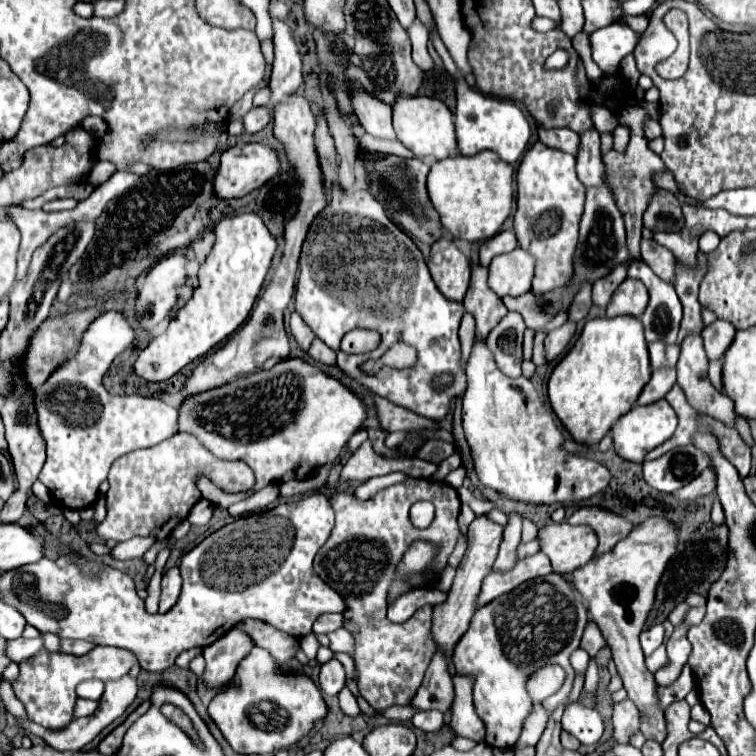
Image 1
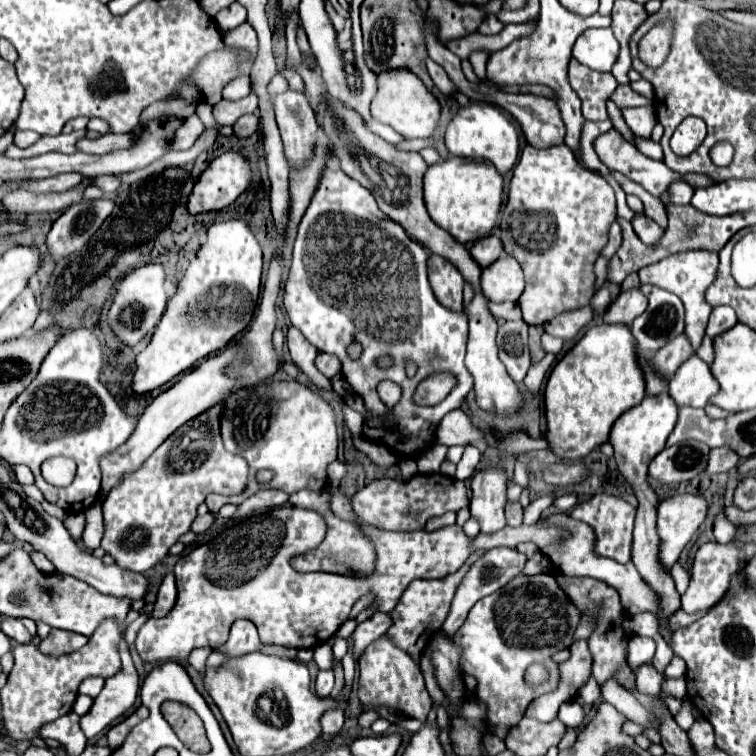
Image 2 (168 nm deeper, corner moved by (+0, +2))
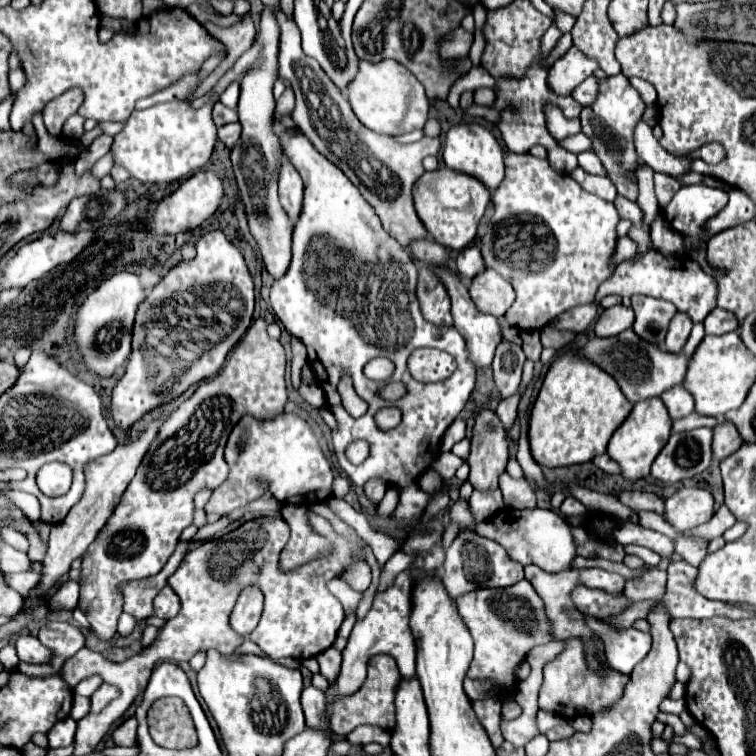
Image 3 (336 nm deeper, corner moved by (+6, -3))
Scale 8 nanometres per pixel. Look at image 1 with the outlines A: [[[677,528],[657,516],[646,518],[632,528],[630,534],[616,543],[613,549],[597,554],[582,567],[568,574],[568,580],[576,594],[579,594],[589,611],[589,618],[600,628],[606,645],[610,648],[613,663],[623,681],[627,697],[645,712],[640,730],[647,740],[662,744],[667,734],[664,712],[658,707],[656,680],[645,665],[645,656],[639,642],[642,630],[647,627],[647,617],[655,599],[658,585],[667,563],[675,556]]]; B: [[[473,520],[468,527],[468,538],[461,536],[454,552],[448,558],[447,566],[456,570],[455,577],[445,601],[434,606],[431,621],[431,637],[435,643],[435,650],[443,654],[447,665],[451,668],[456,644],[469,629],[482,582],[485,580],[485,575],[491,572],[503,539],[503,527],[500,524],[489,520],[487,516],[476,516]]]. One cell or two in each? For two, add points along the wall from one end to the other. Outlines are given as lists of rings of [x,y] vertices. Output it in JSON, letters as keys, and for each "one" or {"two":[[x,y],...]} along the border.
{"A":"one","B":{"two":[[467,539],[466,548],[456,570]]}}

